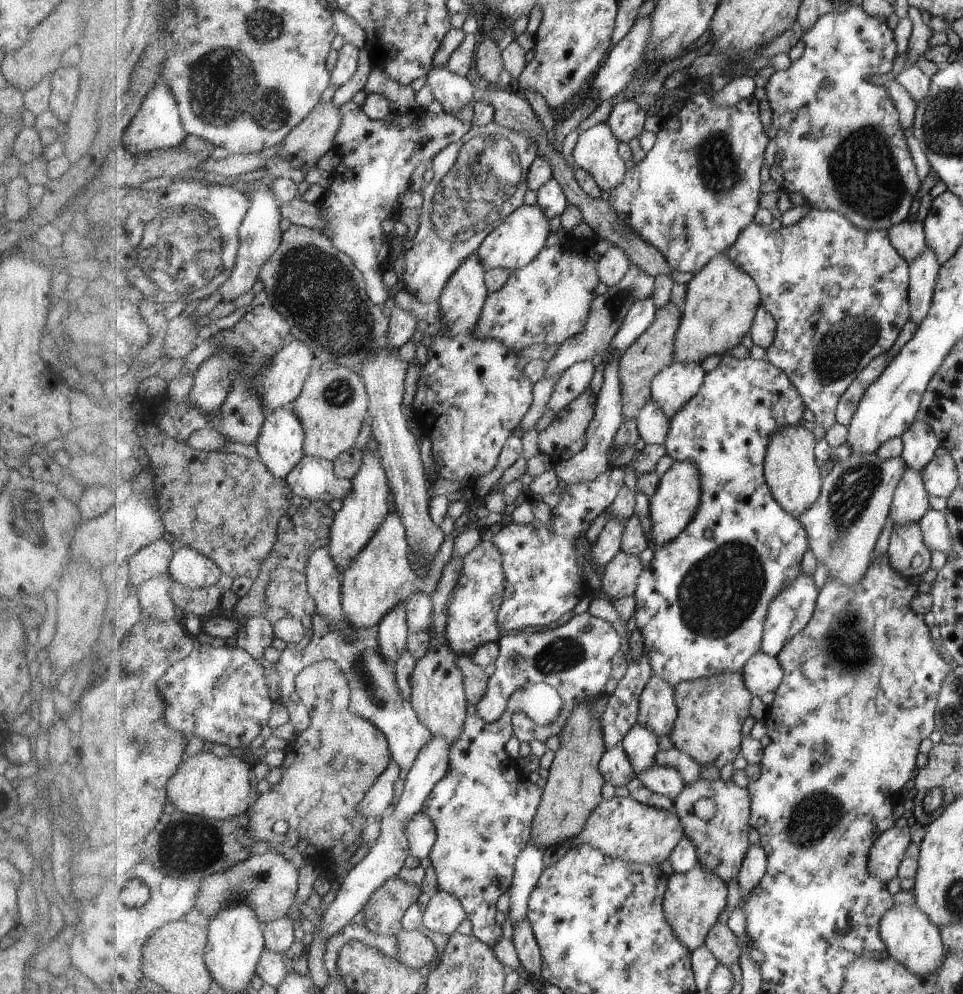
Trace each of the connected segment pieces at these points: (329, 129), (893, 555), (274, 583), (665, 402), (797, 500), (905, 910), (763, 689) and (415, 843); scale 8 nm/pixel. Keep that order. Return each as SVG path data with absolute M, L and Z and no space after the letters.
M332 100L321 102L303 123L298 124L288 134L283 143L279 143L277 155L289 162L291 168L309 172L311 168L317 167L321 158L333 148L342 125L342 118L340 108L337 108Z
M920 523L896 526L887 555L892 567L908 579L925 574L931 568L931 551L926 547Z
M276 568L271 572L265 596L267 606L283 608L292 617L303 619L316 614L316 600L308 589L306 573Z
M675 361L652 382L652 399L672 419L704 386L705 370L697 363Z
M804 424L783 427L772 436L772 442L768 446L764 475L769 488L777 502L797 518L808 511L821 496L824 480L816 459L816 444L817 438L811 427L805 427Z
M916 904L895 905L880 924L880 935L887 948L886 955L904 964L913 974L933 975L944 966L946 948L939 928Z
M762 650L744 666L742 675L752 696L765 696L775 692L784 679L784 668L778 657L772 657Z
M423 812L417 813L408 824L407 834L410 842L410 854L417 857L418 860L427 858L437 840L434 820Z

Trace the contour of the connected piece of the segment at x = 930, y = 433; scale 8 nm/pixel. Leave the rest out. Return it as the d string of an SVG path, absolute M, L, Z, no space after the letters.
M925 421L913 423L901 438L903 442L901 457L909 468L917 472L922 472L935 458L937 450L942 447L941 438Z

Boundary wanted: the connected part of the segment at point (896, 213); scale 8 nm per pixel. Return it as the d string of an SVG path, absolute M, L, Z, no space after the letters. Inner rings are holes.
M862 6L853 7L847 12L833 12L821 16L815 23L813 28L810 28L801 37L804 41L804 52L796 61L791 62L791 66L785 71L777 71L768 80L765 86L767 92L767 100L772 109L772 125L779 133L788 132L789 145L784 152L780 166L784 172L784 181L781 184L781 189L787 194L790 192L801 192L805 198L805 202L813 209L832 210L849 217L859 228L869 230L889 230L892 226L906 221L914 214L914 208L917 201L917 192L921 188L921 180L917 176L917 166L911 158L909 152L909 144L907 144L907 136L900 125L899 109L896 107L894 100L889 96L887 87L875 86L871 82L865 80L865 76L872 74L887 74L893 70L893 62L897 58L897 42L893 30L887 25L887 21L881 17L871 16ZM831 80L829 89L825 90L825 82Z

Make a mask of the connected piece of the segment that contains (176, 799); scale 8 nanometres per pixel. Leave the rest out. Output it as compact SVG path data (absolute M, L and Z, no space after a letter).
M199 751L180 764L177 774L168 784L168 800L179 812L195 814L208 819L228 821L247 813L252 806L252 768L237 753L219 758L212 753Z

